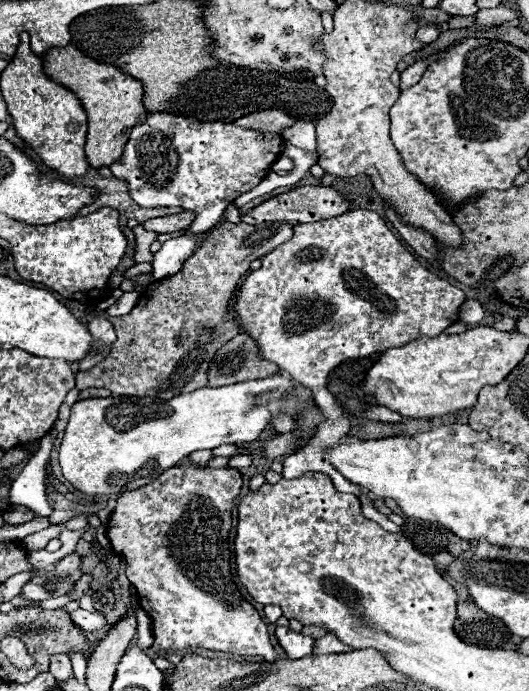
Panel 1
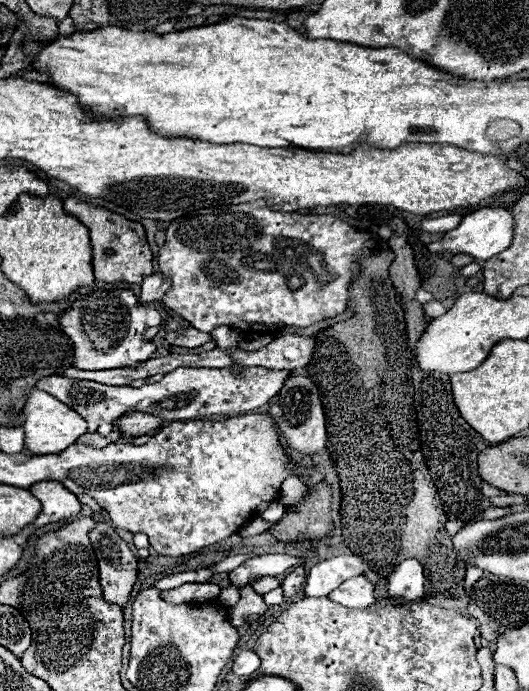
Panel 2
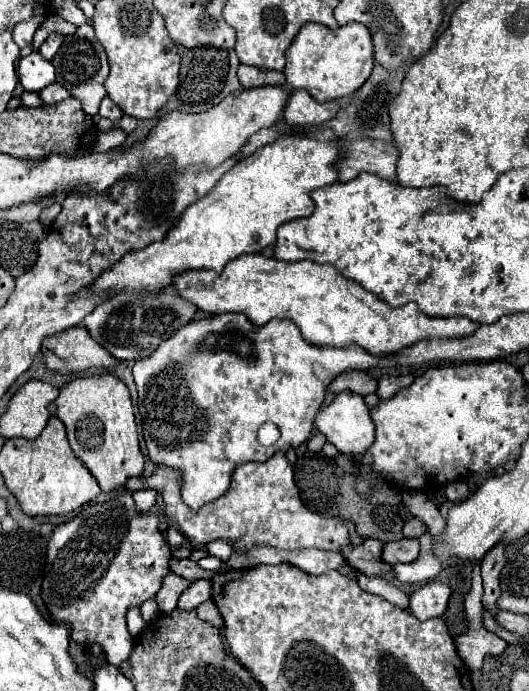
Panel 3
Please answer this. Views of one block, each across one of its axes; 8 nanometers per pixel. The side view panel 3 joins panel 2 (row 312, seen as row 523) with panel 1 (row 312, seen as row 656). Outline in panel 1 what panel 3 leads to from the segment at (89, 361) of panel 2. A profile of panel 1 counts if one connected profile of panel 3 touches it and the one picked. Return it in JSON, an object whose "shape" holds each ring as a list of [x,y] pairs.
{"shape":[[[124,292],[115,303],[106,310],[108,316],[122,316],[122,314],[128,314],[134,306],[136,306],[139,299],[138,292]]]}

